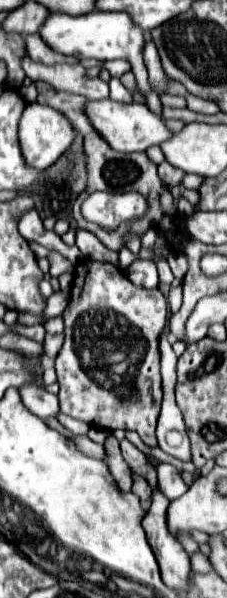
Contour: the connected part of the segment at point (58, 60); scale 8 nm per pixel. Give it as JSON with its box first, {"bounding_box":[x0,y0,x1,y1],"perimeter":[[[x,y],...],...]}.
{"bounding_box":[24,34,78,64],"perimeter":[[[30,34],[24,36],[26,42],[26,52],[34,62],[42,62],[42,64],[78,64],[78,60],[74,56],[64,56],[54,52],[52,48],[48,48],[48,44],[38,36],[38,34]]]}

